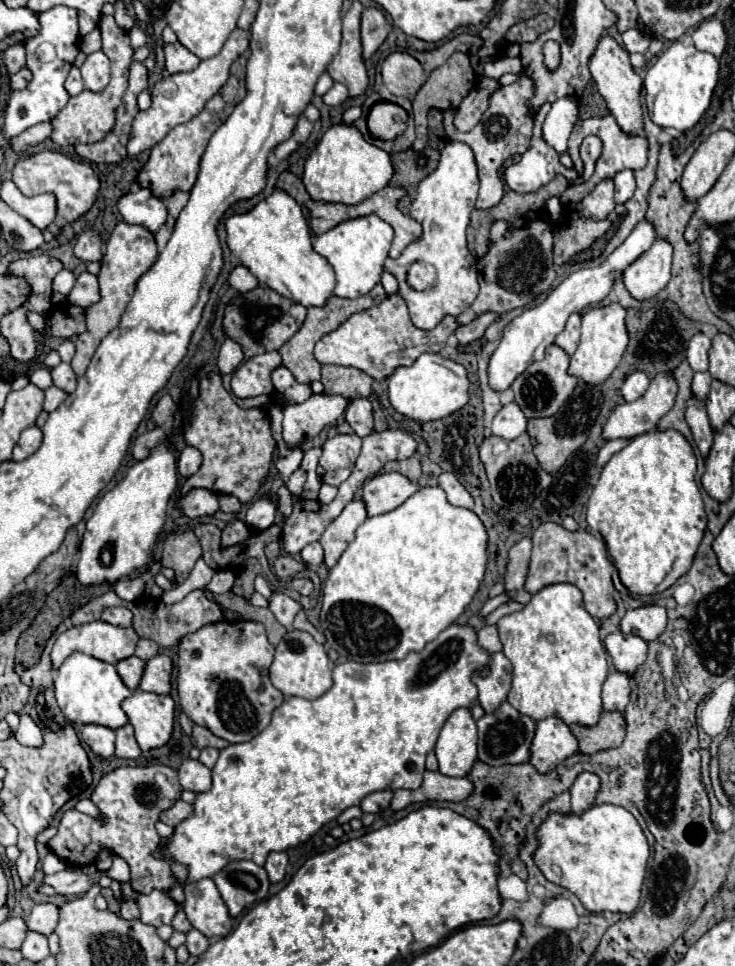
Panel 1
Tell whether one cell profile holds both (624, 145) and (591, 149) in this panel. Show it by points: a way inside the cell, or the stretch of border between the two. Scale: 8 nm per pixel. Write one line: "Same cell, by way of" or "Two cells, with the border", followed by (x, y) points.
Two cells, with the border (580, 162), (580, 147), (582, 146), (583, 140), (593, 135), (598, 136), (602, 142), (601, 155), (598, 159), (599, 163)

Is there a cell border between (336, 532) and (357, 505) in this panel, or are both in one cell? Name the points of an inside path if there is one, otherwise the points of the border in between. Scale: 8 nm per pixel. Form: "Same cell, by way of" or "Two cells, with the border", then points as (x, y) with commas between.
Same cell, by way of (351, 519)

